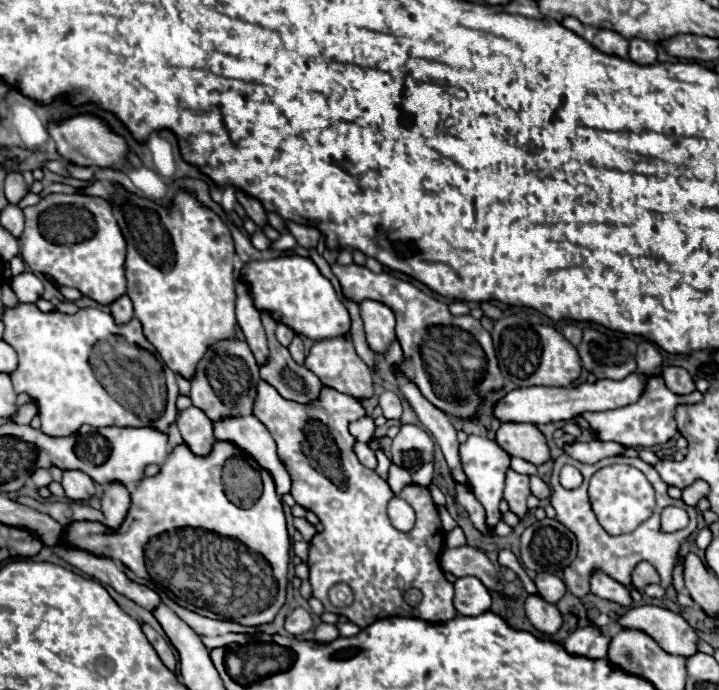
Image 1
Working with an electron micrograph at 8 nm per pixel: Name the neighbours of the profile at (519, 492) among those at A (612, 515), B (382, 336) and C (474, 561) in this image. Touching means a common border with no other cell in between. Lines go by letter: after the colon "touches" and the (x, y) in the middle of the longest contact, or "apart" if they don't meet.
A: apart
B: apart
C: apart

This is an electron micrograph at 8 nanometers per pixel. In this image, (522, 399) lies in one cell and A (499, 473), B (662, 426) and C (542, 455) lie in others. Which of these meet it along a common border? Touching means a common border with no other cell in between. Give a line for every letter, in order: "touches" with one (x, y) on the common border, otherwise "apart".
A: apart
B: touches (618, 407)
C: touches (519, 422)

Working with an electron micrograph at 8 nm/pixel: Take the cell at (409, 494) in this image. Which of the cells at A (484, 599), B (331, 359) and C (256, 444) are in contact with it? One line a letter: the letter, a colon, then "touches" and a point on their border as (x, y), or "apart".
A: touches (453, 600)
B: touches (342, 391)
C: touches (275, 449)

